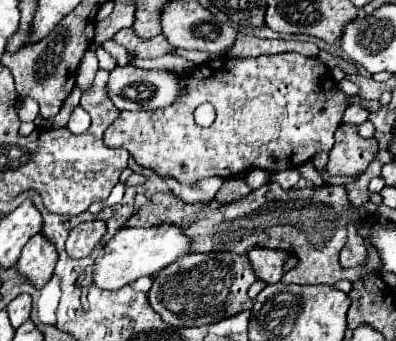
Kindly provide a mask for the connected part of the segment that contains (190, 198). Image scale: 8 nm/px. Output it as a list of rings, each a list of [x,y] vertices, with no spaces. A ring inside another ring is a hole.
[[[161,176],[161,180],[167,184],[167,188],[181,196],[183,202],[189,202],[189,204],[195,204],[195,202],[211,202],[215,200],[215,194],[219,192],[221,184],[225,182],[225,178],[219,178],[219,176],[209,176],[209,178],[201,178],[193,184],[181,184],[177,178],[173,176]]]

